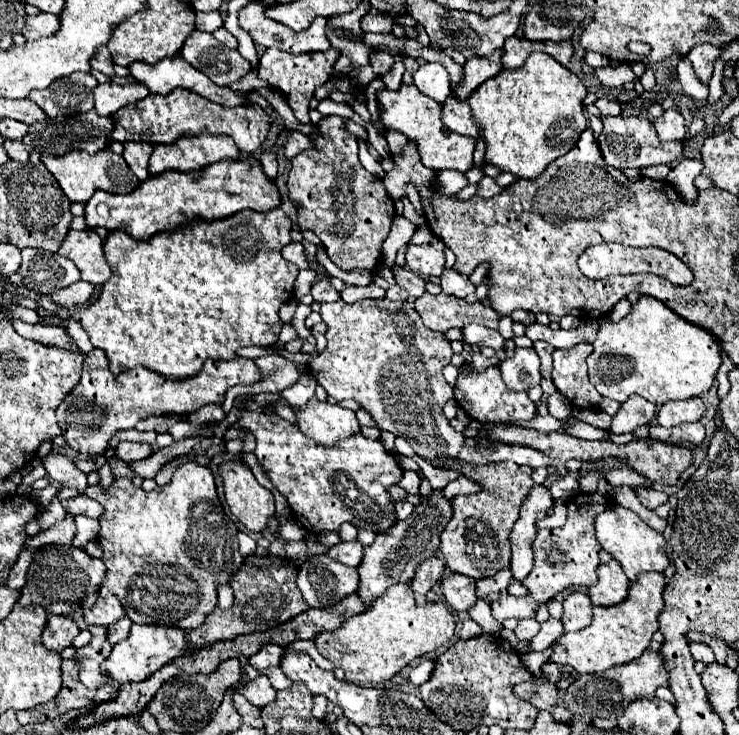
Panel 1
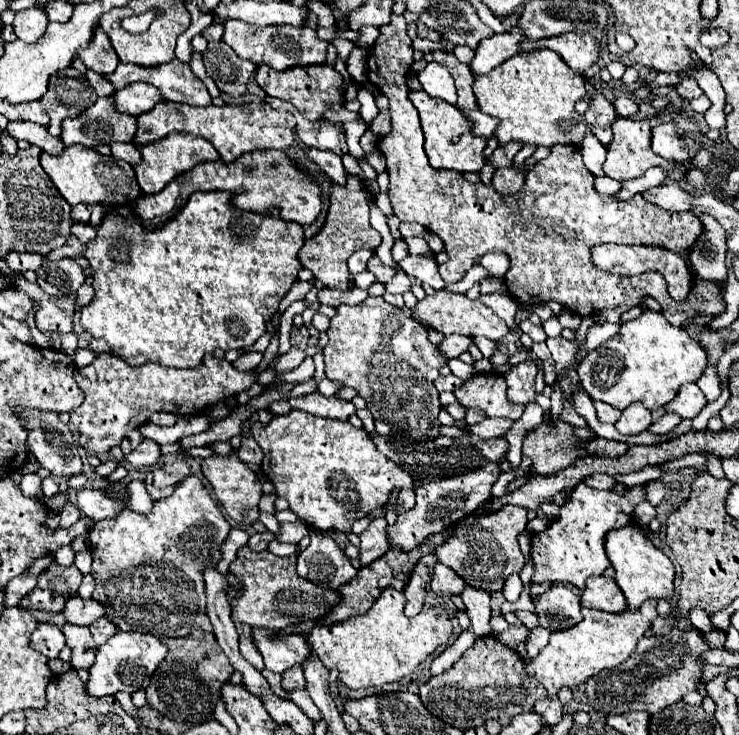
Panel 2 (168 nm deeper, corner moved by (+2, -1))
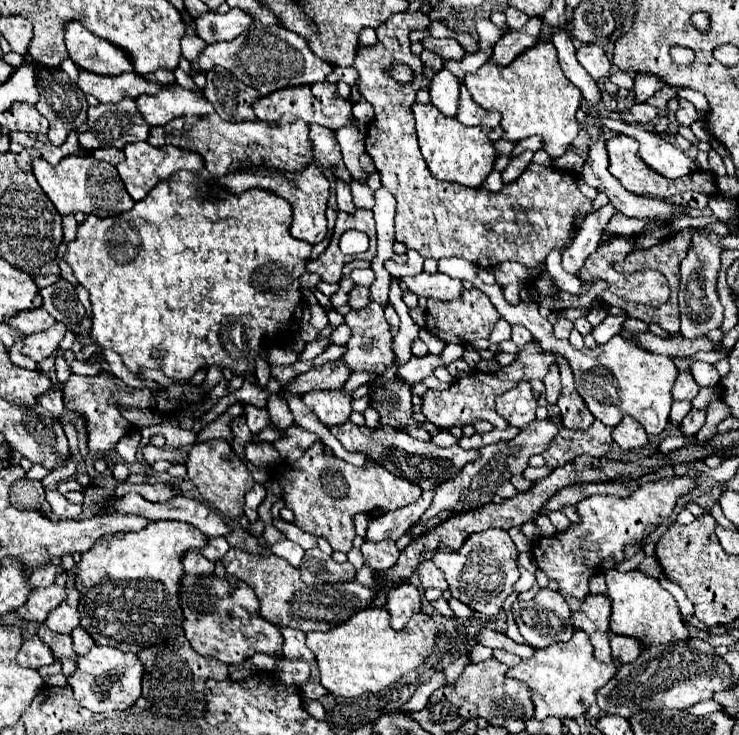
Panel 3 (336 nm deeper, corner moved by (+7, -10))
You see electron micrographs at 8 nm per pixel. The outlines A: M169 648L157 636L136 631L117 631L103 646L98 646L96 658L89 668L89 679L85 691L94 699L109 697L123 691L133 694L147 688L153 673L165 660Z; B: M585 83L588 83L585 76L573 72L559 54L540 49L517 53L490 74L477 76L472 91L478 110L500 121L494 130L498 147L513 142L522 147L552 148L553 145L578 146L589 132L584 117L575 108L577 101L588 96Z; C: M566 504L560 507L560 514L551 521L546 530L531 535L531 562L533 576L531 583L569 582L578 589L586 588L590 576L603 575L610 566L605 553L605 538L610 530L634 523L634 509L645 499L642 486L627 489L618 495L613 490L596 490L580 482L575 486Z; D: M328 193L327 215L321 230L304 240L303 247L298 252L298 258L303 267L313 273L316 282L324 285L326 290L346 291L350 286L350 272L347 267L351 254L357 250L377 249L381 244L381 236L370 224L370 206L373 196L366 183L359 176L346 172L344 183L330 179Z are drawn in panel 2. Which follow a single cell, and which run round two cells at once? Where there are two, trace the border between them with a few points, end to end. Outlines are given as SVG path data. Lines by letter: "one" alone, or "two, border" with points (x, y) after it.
A: one
B: one
C: one
D: one

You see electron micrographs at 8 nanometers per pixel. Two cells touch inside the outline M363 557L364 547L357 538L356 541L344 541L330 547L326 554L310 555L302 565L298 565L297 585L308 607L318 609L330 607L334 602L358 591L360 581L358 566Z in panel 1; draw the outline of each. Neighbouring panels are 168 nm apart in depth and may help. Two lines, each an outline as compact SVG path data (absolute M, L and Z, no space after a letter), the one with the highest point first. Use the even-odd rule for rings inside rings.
M358 538L356 541L344 541L330 547L326 556L331 556L349 567L358 568L364 557L364 547Z
M326 554L310 555L302 565L298 565L298 569L297 585L310 608L330 607L334 602L343 600L347 595L358 591L360 581L358 568L344 565Z

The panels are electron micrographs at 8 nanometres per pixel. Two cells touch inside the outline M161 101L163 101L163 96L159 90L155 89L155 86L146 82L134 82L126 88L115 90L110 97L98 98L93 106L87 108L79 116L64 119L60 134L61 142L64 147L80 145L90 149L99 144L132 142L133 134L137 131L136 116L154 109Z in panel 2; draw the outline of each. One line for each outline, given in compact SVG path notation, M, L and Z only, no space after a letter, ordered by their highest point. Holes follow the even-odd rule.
M134 82L126 88L115 90L110 97L118 112L127 113L133 117L147 113L147 111L154 109L158 102L163 101L159 90L146 82Z
M100 97L93 106L87 108L79 116L64 119L60 139L64 147L80 145L93 149L99 144L111 145L112 142L132 142L133 134L137 131L136 127L136 117L118 112L111 97Z

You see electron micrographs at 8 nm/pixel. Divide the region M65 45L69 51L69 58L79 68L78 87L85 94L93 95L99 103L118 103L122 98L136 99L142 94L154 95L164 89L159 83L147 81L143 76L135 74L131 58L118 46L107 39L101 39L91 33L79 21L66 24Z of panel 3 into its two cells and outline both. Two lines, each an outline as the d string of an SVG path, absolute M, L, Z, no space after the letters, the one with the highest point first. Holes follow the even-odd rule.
M79 21L66 24L65 45L70 60L78 68L86 68L96 75L116 76L135 72L131 58L123 50L107 39L97 37Z
M79 68L78 71L78 87L85 94L96 97L99 103L118 103L122 98L136 99L142 94L154 95L164 89L162 84L151 83L135 72L104 76L86 71L86 68Z

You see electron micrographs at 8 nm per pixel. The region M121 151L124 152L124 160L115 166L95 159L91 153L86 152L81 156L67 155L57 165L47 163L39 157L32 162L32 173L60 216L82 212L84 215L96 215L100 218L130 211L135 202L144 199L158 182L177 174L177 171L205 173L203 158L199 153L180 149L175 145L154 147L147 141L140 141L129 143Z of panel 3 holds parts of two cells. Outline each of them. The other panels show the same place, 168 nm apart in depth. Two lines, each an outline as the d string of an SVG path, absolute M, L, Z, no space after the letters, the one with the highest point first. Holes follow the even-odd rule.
M147 141L129 143L121 151L124 152L124 160L115 165L120 179L126 186L126 191L134 202L144 199L158 182L168 179L177 174L177 171L186 170L195 174L204 174L204 162L199 153L194 153L188 149L180 149L175 145L166 145L165 147L154 147Z
M91 153L67 155L57 165L47 163L44 158L36 158L32 162L32 173L42 187L42 192L60 213L60 216L76 214L96 215L96 217L113 217L119 213L130 211L135 202L126 191L126 186L114 165L92 157Z

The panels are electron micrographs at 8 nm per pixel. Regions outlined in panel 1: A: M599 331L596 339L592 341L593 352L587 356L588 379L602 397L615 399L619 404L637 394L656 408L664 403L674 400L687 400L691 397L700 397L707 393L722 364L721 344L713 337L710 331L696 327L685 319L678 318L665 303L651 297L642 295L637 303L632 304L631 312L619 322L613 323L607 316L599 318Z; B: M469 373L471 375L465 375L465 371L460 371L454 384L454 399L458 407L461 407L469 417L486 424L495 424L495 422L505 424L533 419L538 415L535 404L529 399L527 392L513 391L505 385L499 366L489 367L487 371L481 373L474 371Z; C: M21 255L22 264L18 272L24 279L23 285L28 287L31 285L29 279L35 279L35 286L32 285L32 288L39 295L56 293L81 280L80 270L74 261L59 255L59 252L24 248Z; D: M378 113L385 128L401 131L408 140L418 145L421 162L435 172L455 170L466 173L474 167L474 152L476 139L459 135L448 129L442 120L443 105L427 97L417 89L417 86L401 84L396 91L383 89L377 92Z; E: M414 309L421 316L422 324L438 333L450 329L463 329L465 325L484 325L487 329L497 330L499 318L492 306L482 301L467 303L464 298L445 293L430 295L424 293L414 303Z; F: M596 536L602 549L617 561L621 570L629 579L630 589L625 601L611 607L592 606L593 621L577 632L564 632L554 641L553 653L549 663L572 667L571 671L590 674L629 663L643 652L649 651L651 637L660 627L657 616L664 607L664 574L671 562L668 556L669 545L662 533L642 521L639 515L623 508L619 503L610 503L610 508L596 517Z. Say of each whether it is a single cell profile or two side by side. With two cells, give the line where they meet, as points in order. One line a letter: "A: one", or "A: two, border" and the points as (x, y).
A: one
B: one
C: one
D: one
E: one
F: two, border (662, 573), (656, 571), (643, 572), (635, 582), (631, 583)

